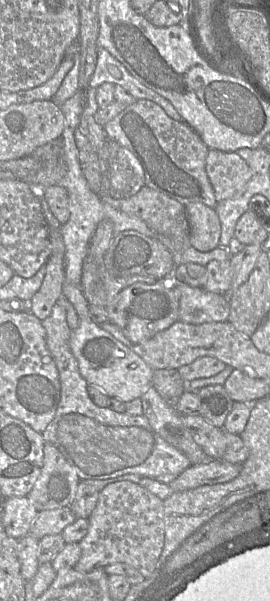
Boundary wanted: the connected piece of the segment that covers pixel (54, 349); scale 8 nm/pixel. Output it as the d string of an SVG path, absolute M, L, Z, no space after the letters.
M63 295L59 297L53 306L50 315L41 323L46 331L46 345L56 364L60 380L60 400L56 413L42 436L45 442L55 446L63 455L81 480L103 480L124 474L137 474L169 484L181 472L192 465L185 454L155 432L143 414L132 416L125 412L117 413L108 407L98 407L90 399L87 393L88 383L81 376L77 360L70 350L71 330L66 321Z

